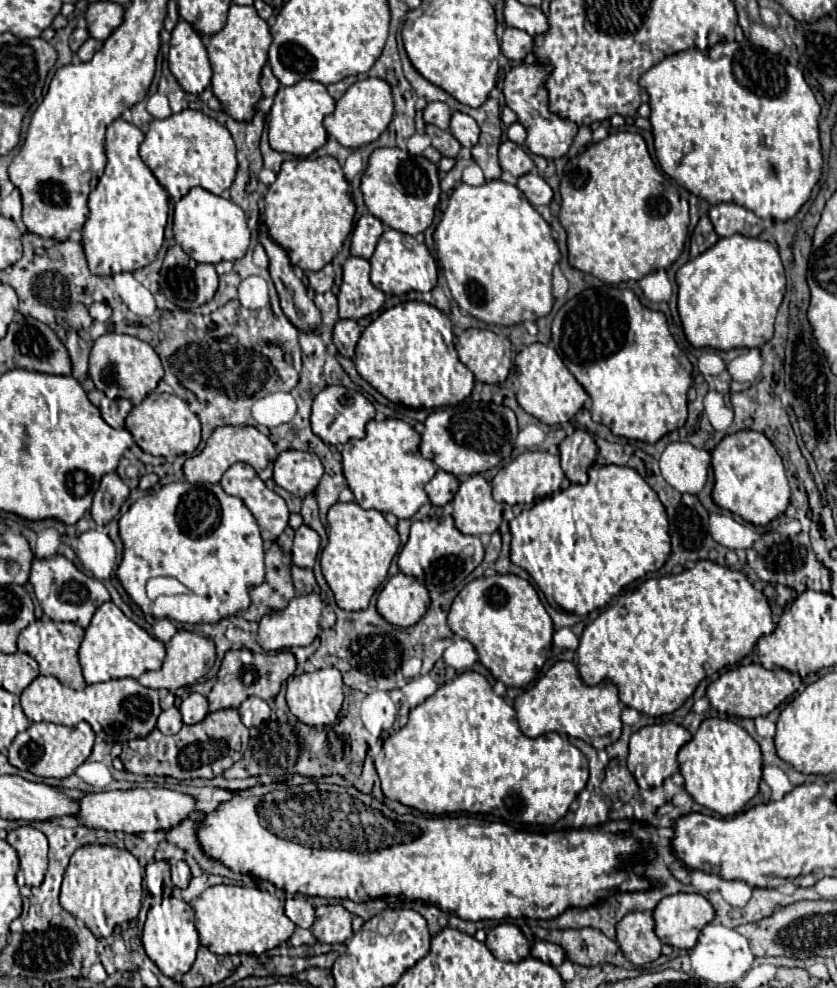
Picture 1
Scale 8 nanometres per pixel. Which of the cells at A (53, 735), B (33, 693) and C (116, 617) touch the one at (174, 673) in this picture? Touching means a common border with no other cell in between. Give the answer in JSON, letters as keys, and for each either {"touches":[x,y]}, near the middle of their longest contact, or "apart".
{"A":"apart","B":{"touches":[147,687]},"C":{"touches":[159,667]}}

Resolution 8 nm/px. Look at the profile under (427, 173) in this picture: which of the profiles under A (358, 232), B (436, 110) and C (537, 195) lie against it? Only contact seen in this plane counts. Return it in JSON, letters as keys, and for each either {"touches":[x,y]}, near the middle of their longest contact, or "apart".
{"A":{"touches":[376,217]},"B":"apart","C":"apart"}

